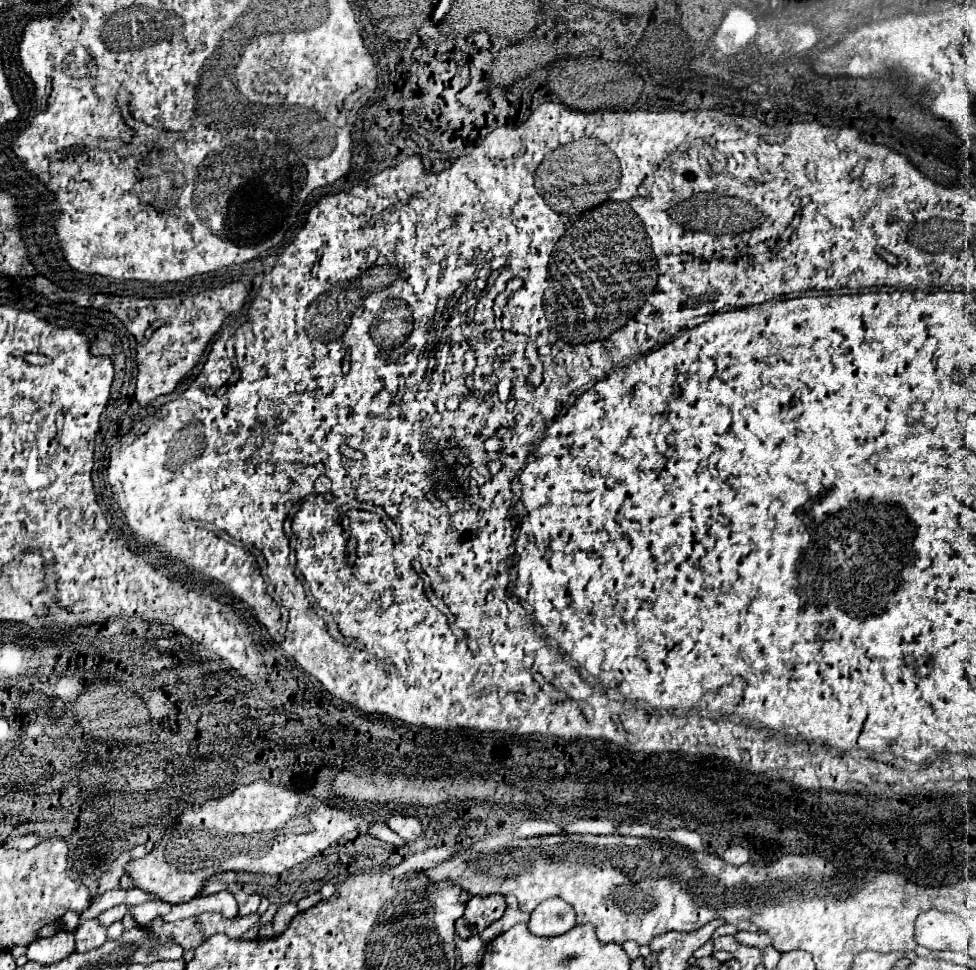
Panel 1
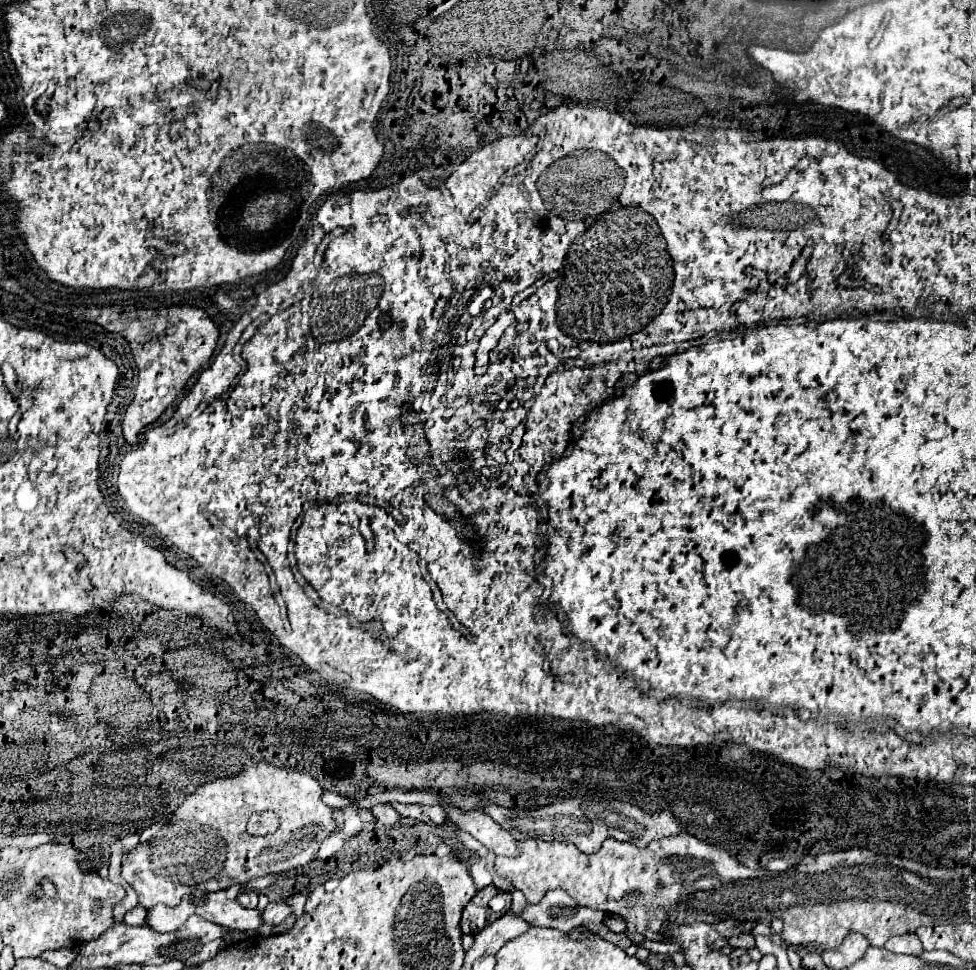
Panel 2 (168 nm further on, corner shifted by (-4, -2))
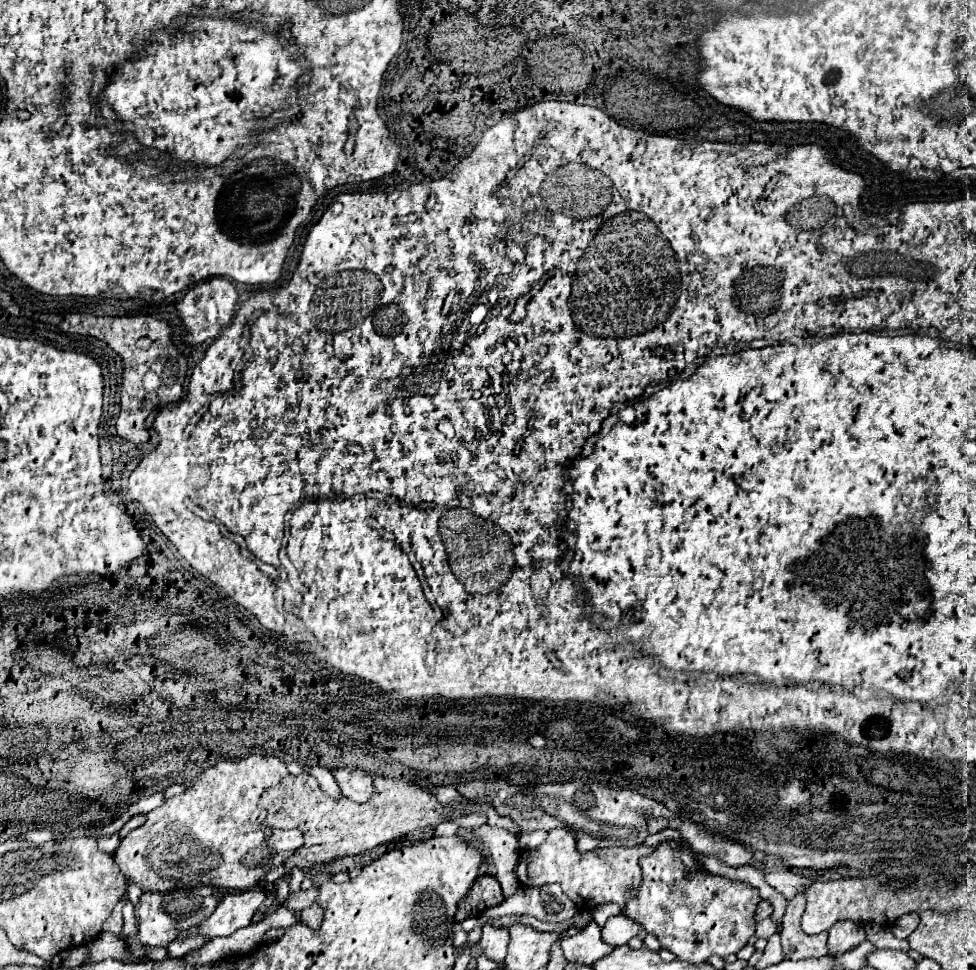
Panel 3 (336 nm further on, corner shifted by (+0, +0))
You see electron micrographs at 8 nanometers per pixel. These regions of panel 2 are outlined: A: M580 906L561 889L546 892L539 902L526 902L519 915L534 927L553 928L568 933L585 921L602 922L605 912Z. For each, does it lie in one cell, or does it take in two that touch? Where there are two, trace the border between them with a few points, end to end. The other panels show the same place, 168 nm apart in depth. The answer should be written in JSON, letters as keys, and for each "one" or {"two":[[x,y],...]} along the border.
{"A":"one"}

